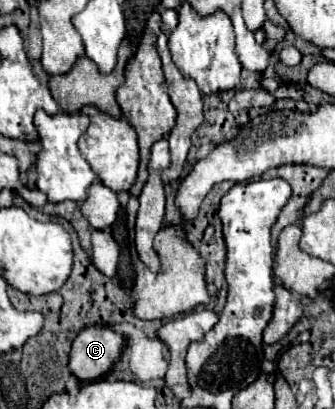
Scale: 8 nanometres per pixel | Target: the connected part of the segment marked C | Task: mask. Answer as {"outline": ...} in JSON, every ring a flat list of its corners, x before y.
{"outline":[[85,327,73,341,69,369,79,381,97,381,119,359,123,335,101,327]]}

